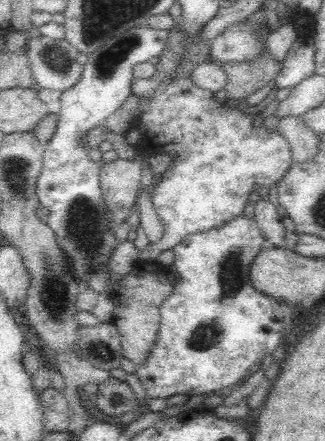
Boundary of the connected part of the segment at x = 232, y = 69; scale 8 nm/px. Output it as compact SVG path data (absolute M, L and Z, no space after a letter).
M265 48L261 56L255 60L243 60L243 62L231 60L219 66L227 76L227 84L223 88L225 98L227 102L237 102L237 104L241 100L247 100L253 92L265 88L271 80L277 80L283 70L283 62L275 60L269 48Z

